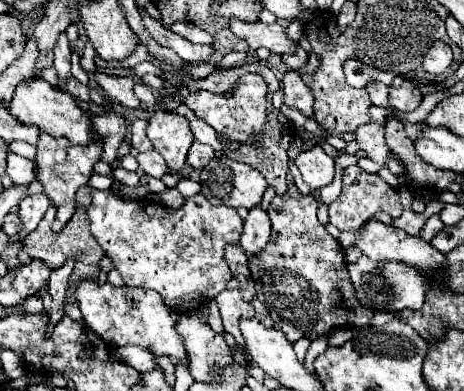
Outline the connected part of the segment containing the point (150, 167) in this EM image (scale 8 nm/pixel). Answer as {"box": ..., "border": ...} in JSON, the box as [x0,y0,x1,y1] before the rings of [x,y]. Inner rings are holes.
{"box":[137,149,167,179],"border":[[[155,149],[145,151],[145,153],[139,153],[137,155],[137,161],[139,161],[139,169],[143,169],[151,177],[161,179],[167,173],[167,165],[165,165],[163,157]]]}

